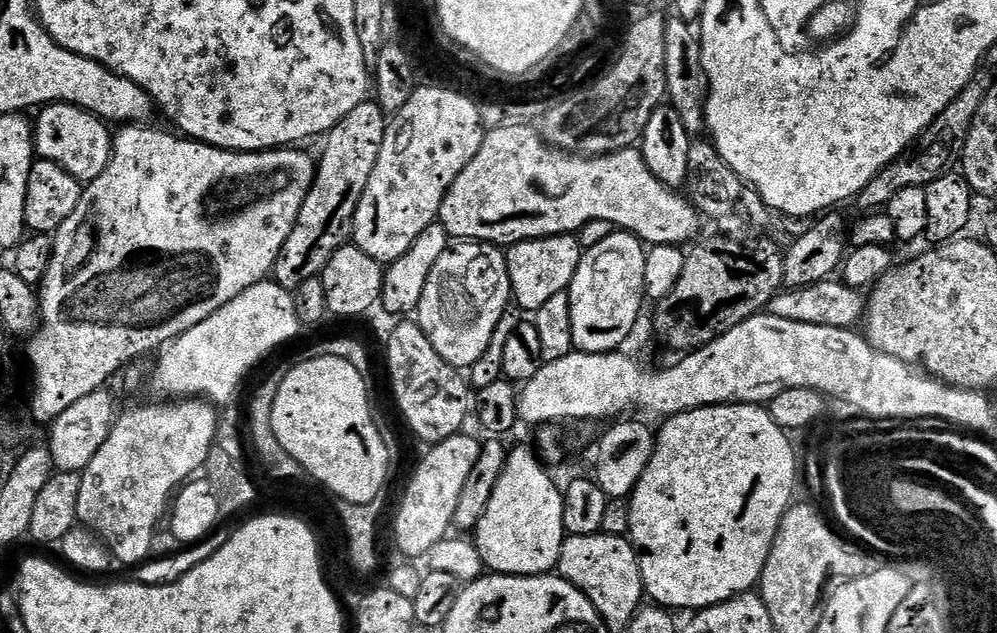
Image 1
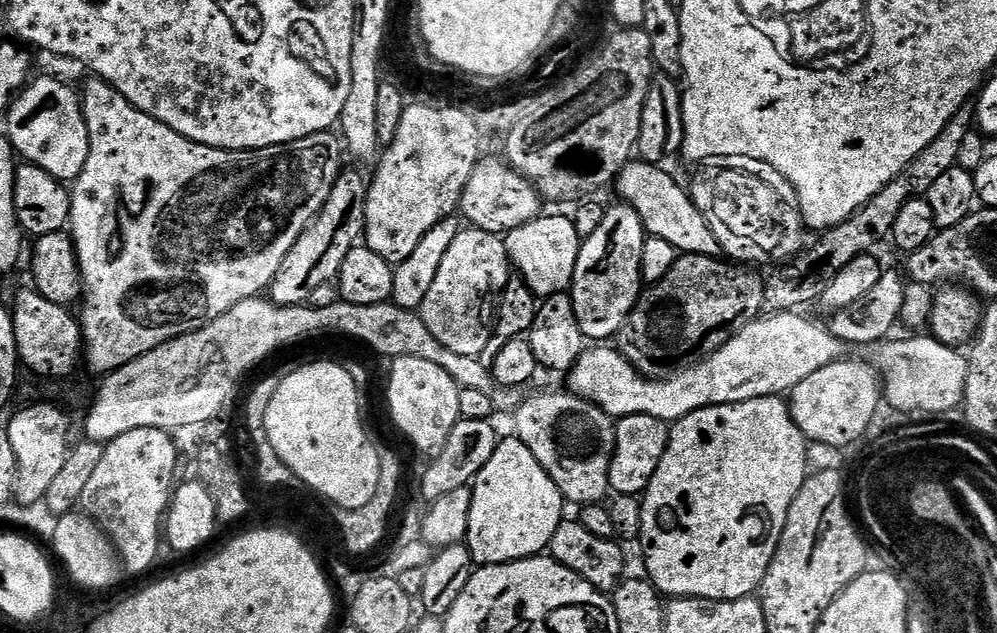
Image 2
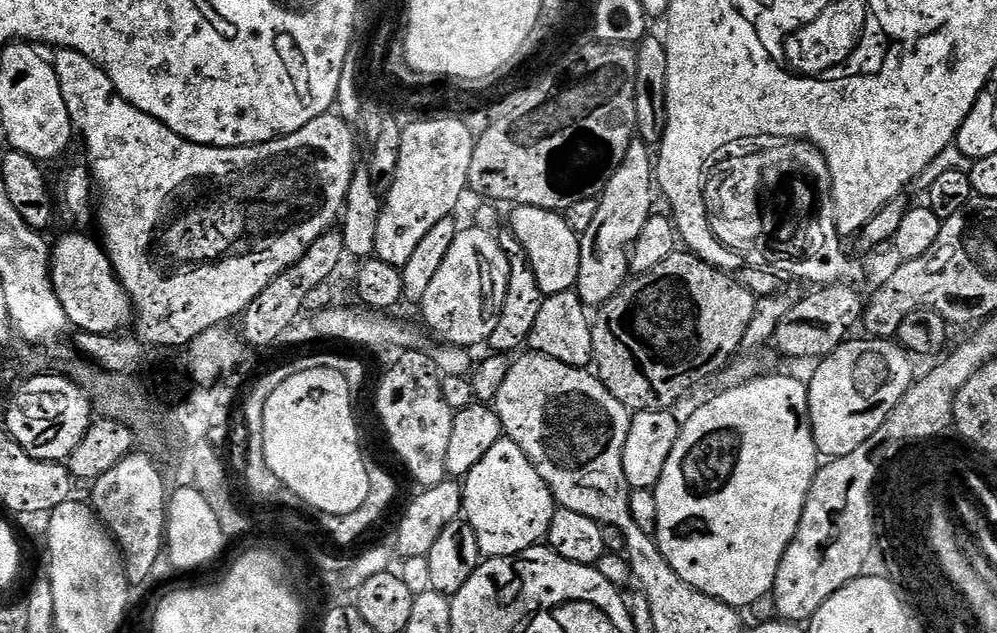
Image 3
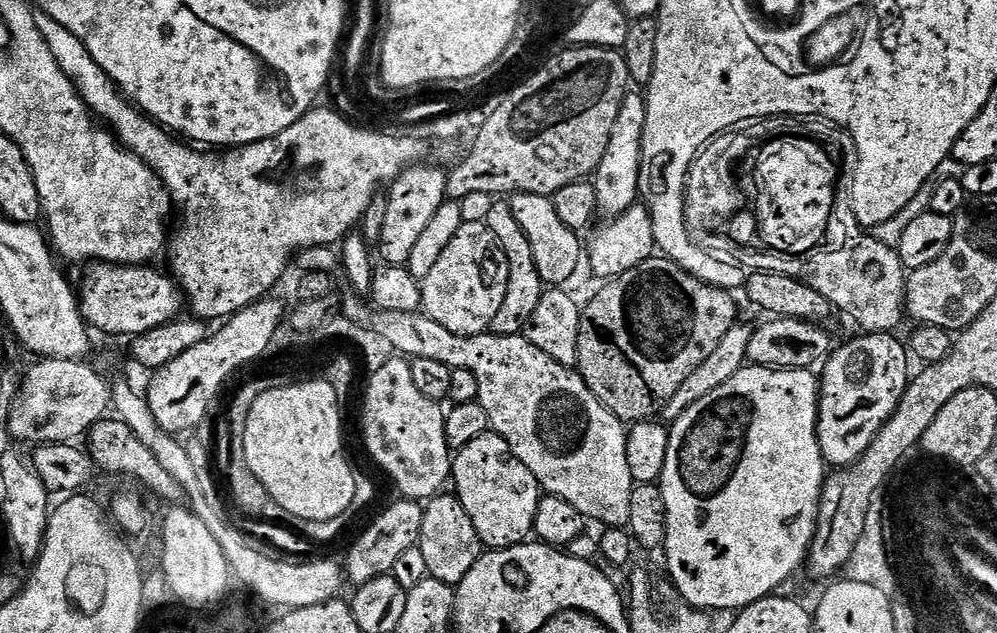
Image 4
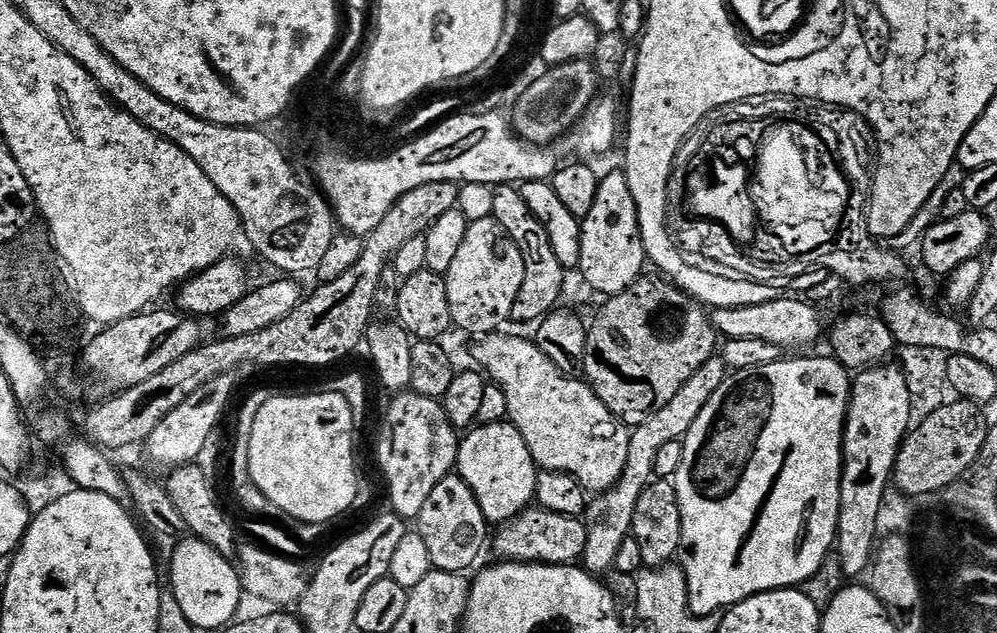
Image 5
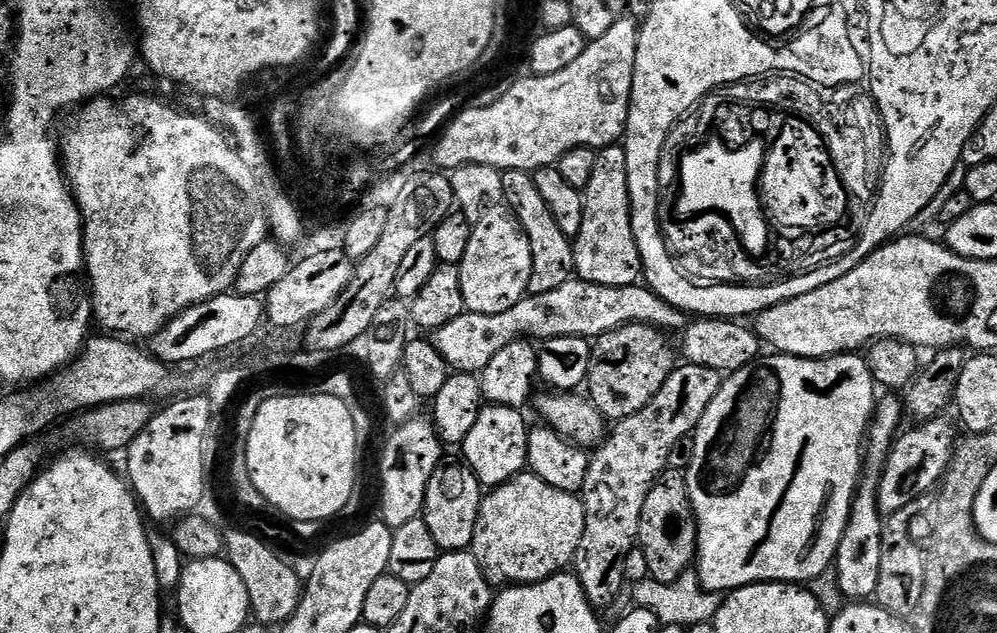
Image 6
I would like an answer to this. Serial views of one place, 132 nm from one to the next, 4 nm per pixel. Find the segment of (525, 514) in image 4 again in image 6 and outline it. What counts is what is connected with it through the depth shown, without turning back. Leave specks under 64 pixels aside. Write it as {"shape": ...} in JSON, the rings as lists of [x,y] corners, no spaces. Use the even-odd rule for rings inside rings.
{"shape":[[[497,404],[484,406],[481,407],[474,426],[470,426],[470,434],[466,434],[462,445],[462,460],[480,479],[485,489],[496,488],[525,471],[530,424],[524,421],[524,414],[519,408],[507,408]]]}

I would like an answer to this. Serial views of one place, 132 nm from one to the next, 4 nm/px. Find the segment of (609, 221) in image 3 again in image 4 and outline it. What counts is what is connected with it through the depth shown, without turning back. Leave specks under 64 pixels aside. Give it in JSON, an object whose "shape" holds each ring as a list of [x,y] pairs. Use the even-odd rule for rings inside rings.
{"shape":[[[632,94],[625,95],[623,103],[618,110],[618,116],[614,118],[614,128],[610,130],[610,146],[606,146],[606,154],[602,154],[602,162],[598,166],[596,175],[594,177],[594,183],[596,185],[596,207],[602,213],[605,212],[605,217],[615,218],[621,216],[626,210],[630,210],[638,200],[640,196],[640,167],[642,166],[642,134],[644,133],[644,100],[641,97],[632,96]]]}

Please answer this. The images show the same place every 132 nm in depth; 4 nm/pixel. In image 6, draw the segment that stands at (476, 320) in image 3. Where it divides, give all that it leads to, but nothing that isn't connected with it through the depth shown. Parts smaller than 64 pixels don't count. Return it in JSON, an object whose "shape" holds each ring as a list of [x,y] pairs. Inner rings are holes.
{"shape":[[[507,207],[491,208],[472,225],[470,243],[462,254],[462,298],[467,311],[474,314],[502,314],[528,295],[530,286],[530,238]]]}

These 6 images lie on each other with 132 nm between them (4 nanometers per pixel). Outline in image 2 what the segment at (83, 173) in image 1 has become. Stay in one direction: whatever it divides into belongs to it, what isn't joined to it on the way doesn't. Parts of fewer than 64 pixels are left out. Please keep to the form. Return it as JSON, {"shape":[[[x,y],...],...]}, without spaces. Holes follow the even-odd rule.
{"shape":[[[40,76],[29,79],[28,83],[16,93],[6,109],[8,129],[6,135],[12,143],[15,155],[21,161],[46,170],[56,180],[74,182],[78,174],[82,174],[82,166],[86,166],[86,158],[90,158],[90,134],[86,130],[86,118],[81,97],[68,84],[55,80],[52,76]]]}

